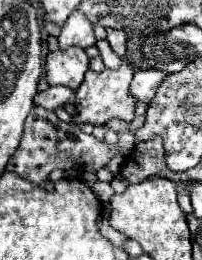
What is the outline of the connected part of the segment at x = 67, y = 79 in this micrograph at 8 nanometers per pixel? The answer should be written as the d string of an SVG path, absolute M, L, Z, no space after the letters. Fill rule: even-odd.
M74 46L64 52L50 52L44 64L46 82L50 86L60 84L60 86L76 90L82 84L88 66L90 66L90 58L86 56L82 48Z

